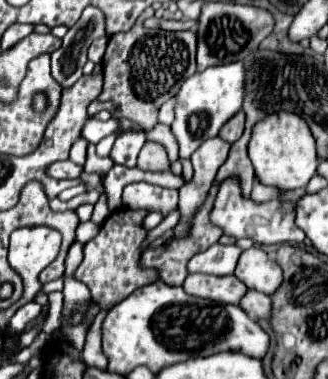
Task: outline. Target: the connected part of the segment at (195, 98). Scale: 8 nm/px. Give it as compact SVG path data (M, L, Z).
M241 62L221 64L203 72L195 72L183 82L181 90L175 94L175 120L171 124L171 132L179 144L181 158L189 158L201 142L217 136L221 126L241 110L243 86L245 68Z

